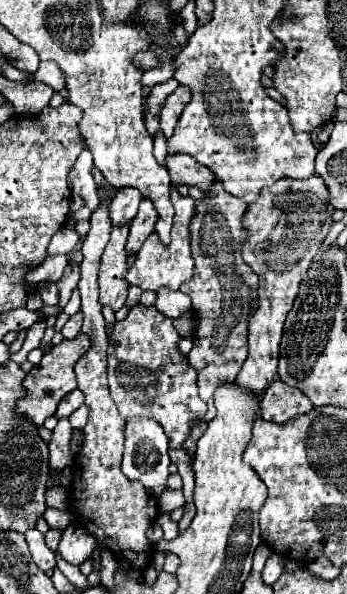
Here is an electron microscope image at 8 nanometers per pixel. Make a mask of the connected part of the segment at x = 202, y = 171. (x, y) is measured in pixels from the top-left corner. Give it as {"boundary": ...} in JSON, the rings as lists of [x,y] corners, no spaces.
{"boundary":[[[168,154],[166,168],[170,172],[174,186],[186,184],[186,186],[198,188],[202,192],[210,192],[218,184],[218,180],[216,180],[214,172],[210,172],[210,168],[198,164],[192,156],[186,156],[186,154]]]}

